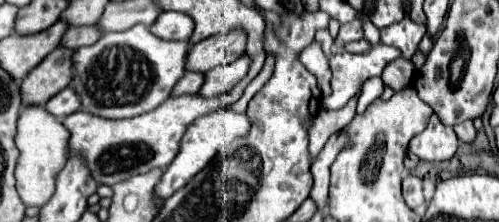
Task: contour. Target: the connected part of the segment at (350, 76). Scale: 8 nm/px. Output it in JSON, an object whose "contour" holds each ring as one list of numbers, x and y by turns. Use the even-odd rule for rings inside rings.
{"contour":[[376,45,372,47,372,51,362,55,354,55,348,51,332,55,332,95,324,99,326,109,342,109,348,99,362,89,366,79,380,77,384,67,400,57,402,51,386,45]]}

